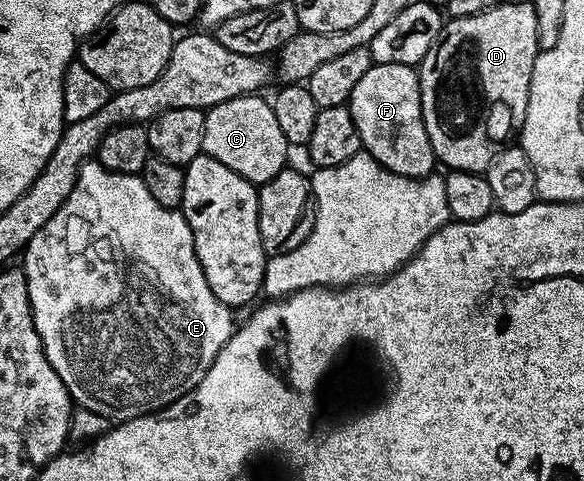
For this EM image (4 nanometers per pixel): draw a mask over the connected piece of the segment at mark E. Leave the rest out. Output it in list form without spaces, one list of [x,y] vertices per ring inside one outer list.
[[[95,160],[84,162],[74,184],[74,192],[70,192],[66,204],[62,204],[62,208],[58,208],[58,212],[54,212],[54,216],[50,216],[50,220],[46,220],[38,232],[34,232],[22,251],[23,258],[22,269],[26,276],[34,328],[42,340],[46,360],[50,360],[54,372],[62,376],[62,384],[66,384],[77,407],[90,408],[90,412],[98,412],[98,416],[106,416],[113,423],[129,422],[131,418],[153,414],[171,402],[177,402],[184,394],[192,393],[232,335],[233,307],[222,304],[222,300],[210,292],[210,284],[206,284],[202,264],[198,264],[198,256],[194,252],[194,236],[190,232],[190,224],[179,209],[162,208],[162,204],[150,196],[143,177],[110,172]]]

